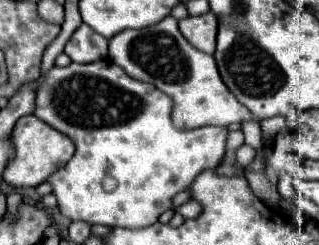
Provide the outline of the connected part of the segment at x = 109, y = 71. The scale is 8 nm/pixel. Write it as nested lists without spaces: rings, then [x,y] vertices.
[[[99,60],[99,62],[91,62],[91,64],[77,64],[71,62],[69,66],[61,68],[61,66],[53,66],[49,72],[45,72],[43,82],[37,84],[37,92],[35,92],[35,116],[39,120],[43,120],[45,124],[49,124],[51,128],[59,130],[61,134],[69,136],[75,144],[75,154],[73,158],[63,166],[63,170],[57,170],[49,176],[49,184],[51,184],[51,194],[55,194],[57,198],[57,206],[59,212],[65,218],[71,218],[73,222],[81,220],[87,224],[105,224],[105,226],[121,226],[121,228],[143,228],[143,226],[151,226],[153,222],[157,222],[157,218],[173,208],[173,196],[185,188],[189,188],[189,184],[193,184],[193,180],[197,178],[197,174],[201,174],[205,168],[215,168],[219,166],[219,162],[225,156],[225,140],[227,140],[227,128],[221,126],[203,126],[203,128],[195,128],[195,130],[177,130],[171,122],[171,106],[173,102],[169,100],[169,96],[165,96],[161,90],[153,88],[151,84],[139,82],[129,78],[123,68],[117,68],[117,64],[113,64],[111,60]]]

